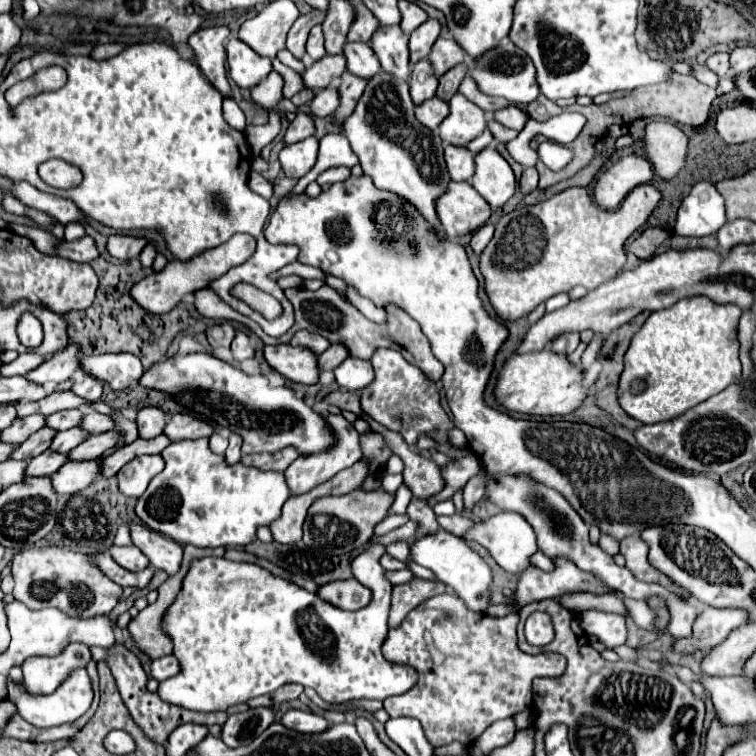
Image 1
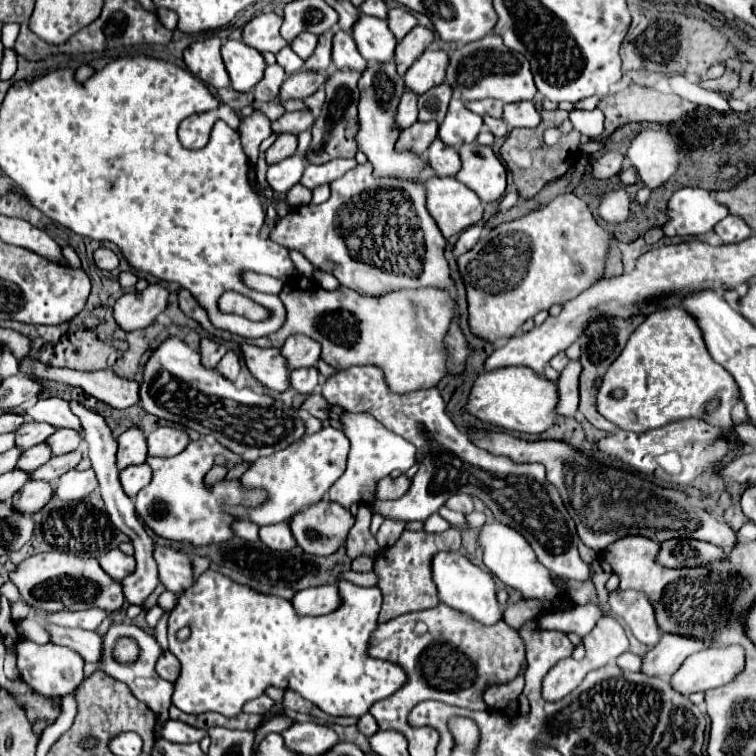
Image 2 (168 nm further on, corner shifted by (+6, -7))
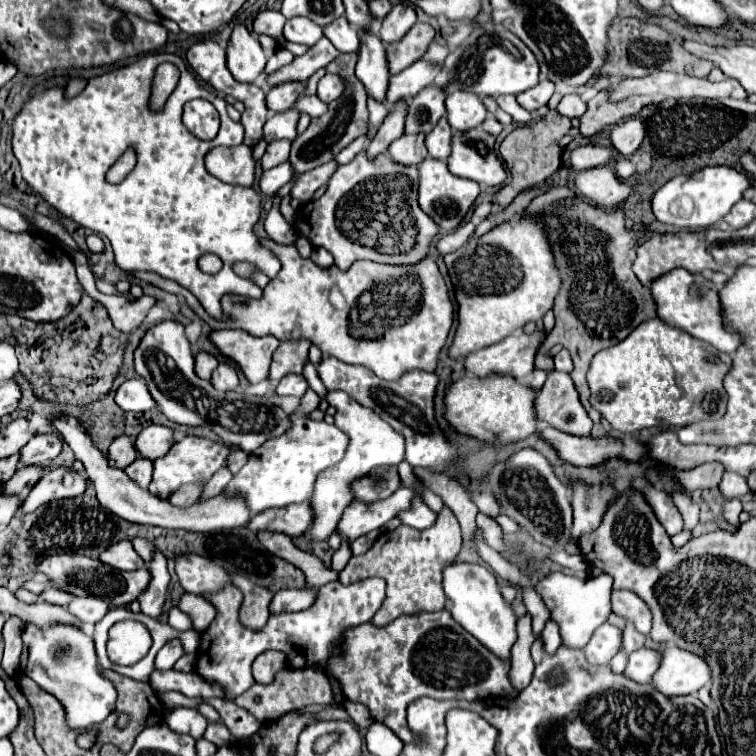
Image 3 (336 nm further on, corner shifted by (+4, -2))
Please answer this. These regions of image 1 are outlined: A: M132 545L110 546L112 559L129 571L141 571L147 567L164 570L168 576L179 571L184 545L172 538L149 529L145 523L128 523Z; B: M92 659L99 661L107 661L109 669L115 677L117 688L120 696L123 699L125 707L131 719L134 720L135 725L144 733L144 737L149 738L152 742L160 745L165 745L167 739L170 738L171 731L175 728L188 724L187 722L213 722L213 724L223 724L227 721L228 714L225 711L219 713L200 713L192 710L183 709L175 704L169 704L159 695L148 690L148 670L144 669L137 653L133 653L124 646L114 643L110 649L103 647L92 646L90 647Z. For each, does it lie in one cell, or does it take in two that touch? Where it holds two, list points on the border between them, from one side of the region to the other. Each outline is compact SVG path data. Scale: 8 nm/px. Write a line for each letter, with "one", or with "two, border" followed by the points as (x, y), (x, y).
A: two, border (132, 545), (146, 557), (150, 566)
B: one

